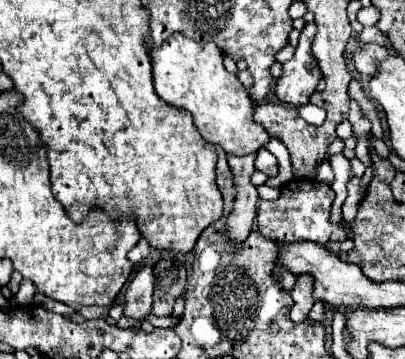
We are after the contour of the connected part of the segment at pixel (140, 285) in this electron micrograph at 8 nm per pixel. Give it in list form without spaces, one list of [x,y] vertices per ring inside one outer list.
[[[144,267],[132,277],[124,293],[124,317],[134,321],[144,321],[152,309],[152,291],[154,291],[154,273],[152,267]]]

